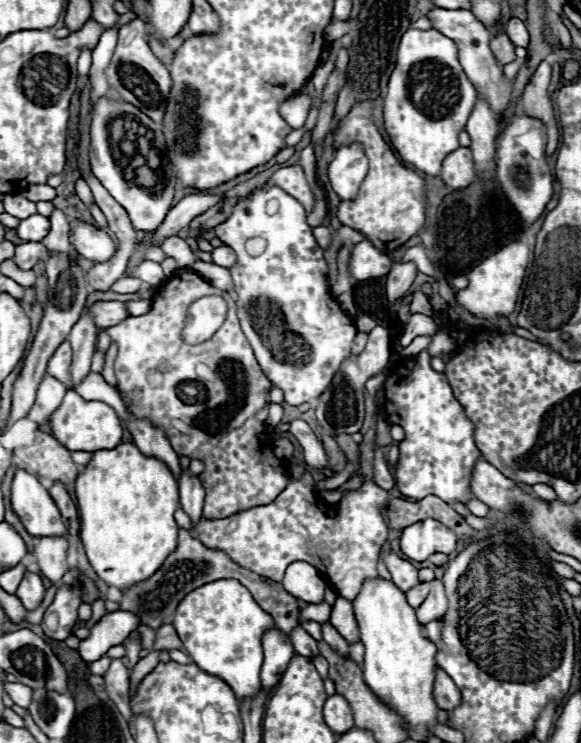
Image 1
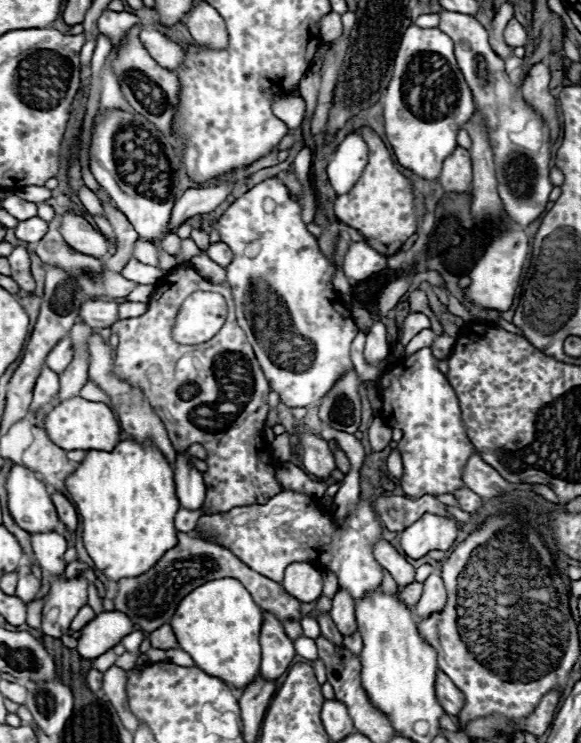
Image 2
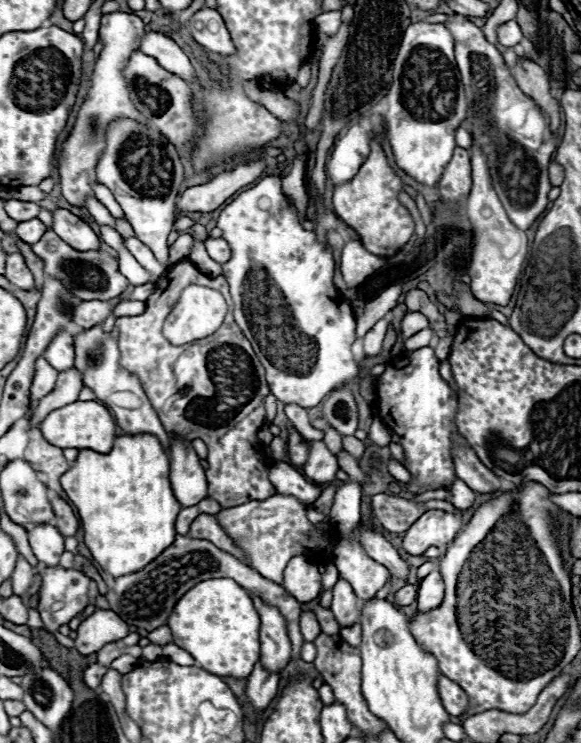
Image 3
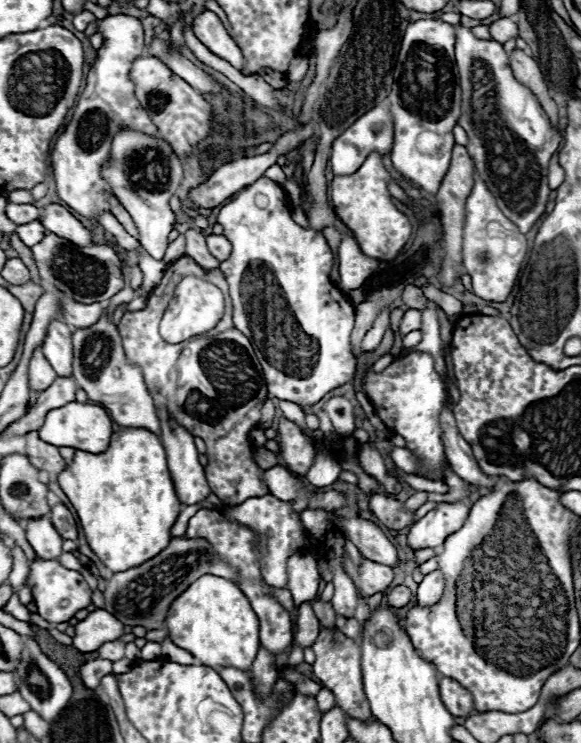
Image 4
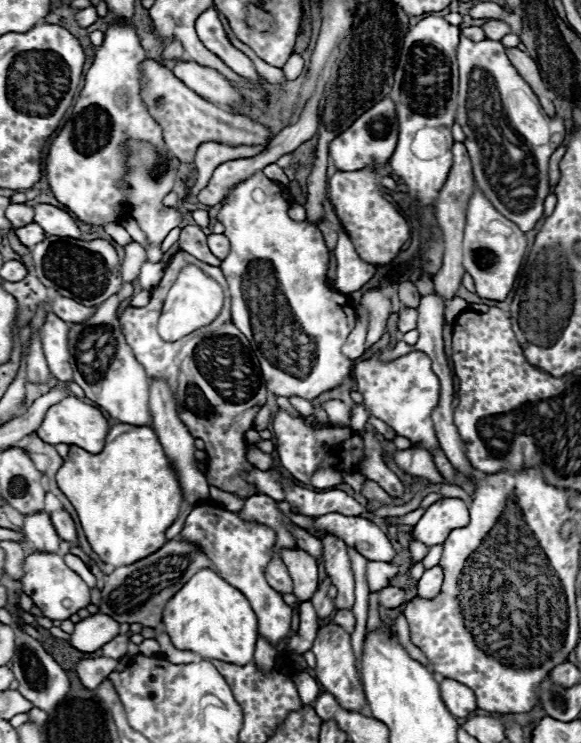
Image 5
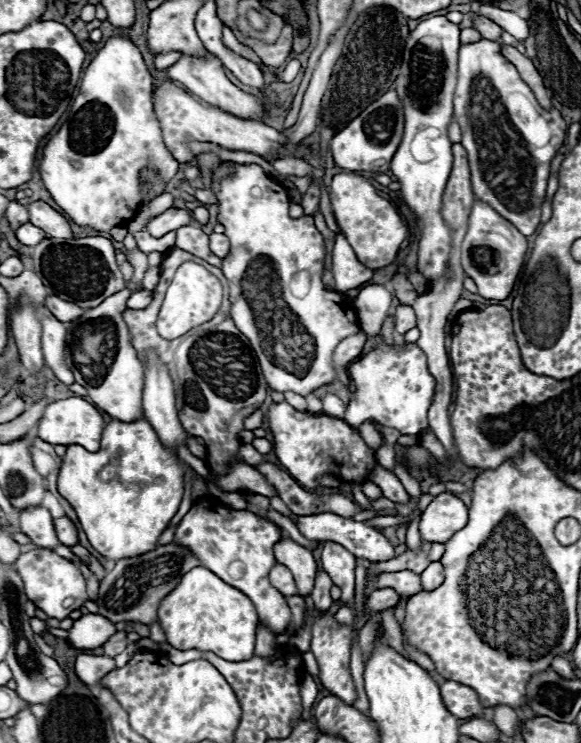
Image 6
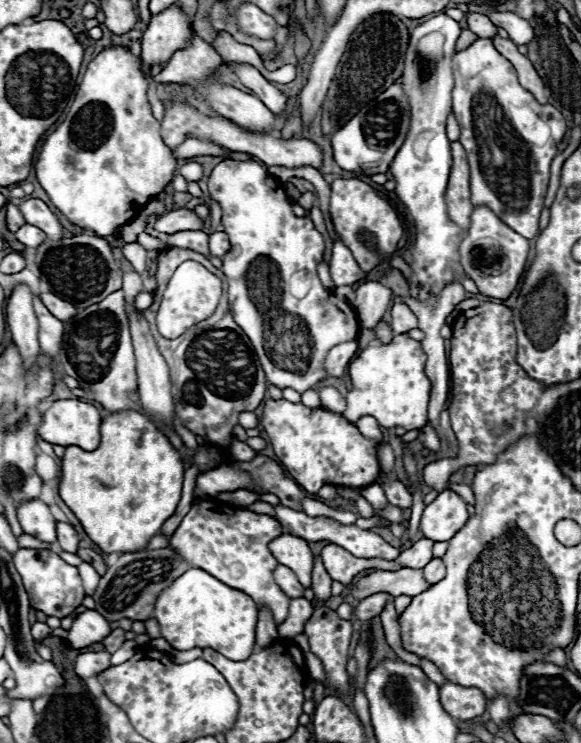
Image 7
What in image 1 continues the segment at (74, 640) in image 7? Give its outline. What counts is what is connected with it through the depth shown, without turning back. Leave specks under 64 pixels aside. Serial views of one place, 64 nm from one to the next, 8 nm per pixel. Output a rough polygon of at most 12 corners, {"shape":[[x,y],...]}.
{"shape":[[116,610],[80,642],[84,662],[96,662],[140,624],[134,612]]}

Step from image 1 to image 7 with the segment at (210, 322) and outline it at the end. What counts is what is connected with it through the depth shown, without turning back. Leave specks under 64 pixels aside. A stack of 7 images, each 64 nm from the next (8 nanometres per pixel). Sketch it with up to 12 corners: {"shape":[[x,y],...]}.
{"shape":[[182,262],[156,318],[168,340],[214,314],[222,282]]}

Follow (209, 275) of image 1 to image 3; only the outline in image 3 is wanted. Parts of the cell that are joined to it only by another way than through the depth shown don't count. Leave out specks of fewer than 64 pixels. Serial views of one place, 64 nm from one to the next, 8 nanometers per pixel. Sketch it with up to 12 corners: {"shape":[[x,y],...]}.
{"shape":[[194,240],[188,260],[204,274],[220,276],[216,264],[204,244]]}

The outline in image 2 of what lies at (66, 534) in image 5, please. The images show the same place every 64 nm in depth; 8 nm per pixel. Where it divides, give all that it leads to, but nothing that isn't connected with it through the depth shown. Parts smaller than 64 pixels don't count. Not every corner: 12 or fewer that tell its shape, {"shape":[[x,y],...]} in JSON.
{"shape":[[62,492],[52,494],[60,520],[70,532],[78,526],[76,508]]}

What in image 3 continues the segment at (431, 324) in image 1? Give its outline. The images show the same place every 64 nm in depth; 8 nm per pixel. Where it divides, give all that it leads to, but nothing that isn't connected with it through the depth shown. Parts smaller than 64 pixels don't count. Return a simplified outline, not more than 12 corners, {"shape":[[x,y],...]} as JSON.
{"shape":[[408,312],[402,320],[402,336],[410,338],[428,328],[428,318]]}

